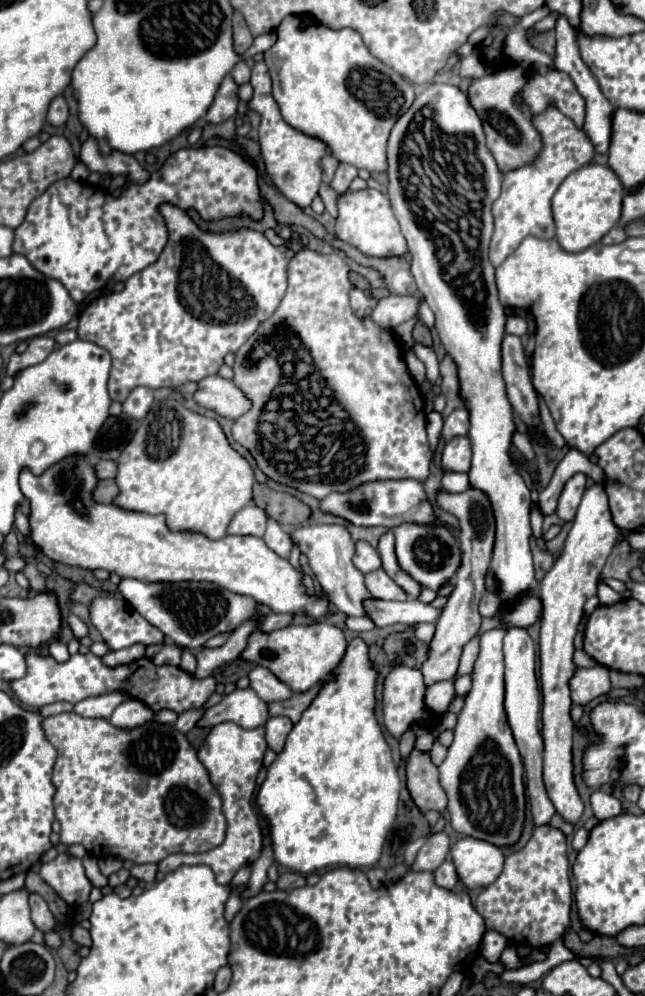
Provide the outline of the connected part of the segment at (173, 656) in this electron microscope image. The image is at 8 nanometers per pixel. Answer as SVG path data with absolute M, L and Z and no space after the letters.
M166 644L166 646L162 646L162 650L152 658L152 662L154 662L156 666L162 666L162 664L180 666L180 654L182 654L182 650L180 650L176 644Z

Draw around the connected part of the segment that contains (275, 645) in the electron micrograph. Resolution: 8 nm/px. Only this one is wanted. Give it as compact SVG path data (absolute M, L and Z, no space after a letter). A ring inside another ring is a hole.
M316 622L312 626L296 626L290 624L282 630L274 630L270 634L262 634L260 630L254 632L248 640L246 650L242 652L244 660L270 668L270 672L282 680L292 692L306 692L320 680L324 680L344 658L346 654L346 638L340 628Z

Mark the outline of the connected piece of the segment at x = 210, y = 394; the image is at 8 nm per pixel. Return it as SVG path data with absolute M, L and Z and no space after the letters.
M206 376L198 382L198 390L194 392L196 404L214 410L220 416L236 420L250 408L250 400L242 394L240 388L234 386L232 380L216 376Z

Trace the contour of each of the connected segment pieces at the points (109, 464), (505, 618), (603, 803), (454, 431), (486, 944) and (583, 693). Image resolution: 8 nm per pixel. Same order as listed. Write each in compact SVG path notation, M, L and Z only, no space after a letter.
M98 460L94 464L94 470L96 470L96 476L100 480L104 478L114 478L116 476L116 462L114 460Z
M522 596L512 610L498 614L496 618L484 618L480 634L496 628L496 626L518 626L518 628L528 628L540 620L540 600L536 596Z
M594 790L594 792L592 792L592 798L590 798L590 802L592 802L594 816L596 816L598 820L614 818L614 816L618 816L618 814L620 814L620 810L622 810L622 804L620 804L620 800L618 800L614 794L610 794L610 792Z
M458 408L444 420L442 438L450 440L454 436L464 436L468 434L468 428L470 428L470 414L466 408Z
M492 930L486 932L484 938L482 938L482 954L484 954L484 958L488 962L498 962L502 950L506 948L506 944L508 944L508 940L502 934L492 932Z
M592 666L592 668L576 668L570 678L570 696L574 704L588 704L590 700L610 692L608 668Z

